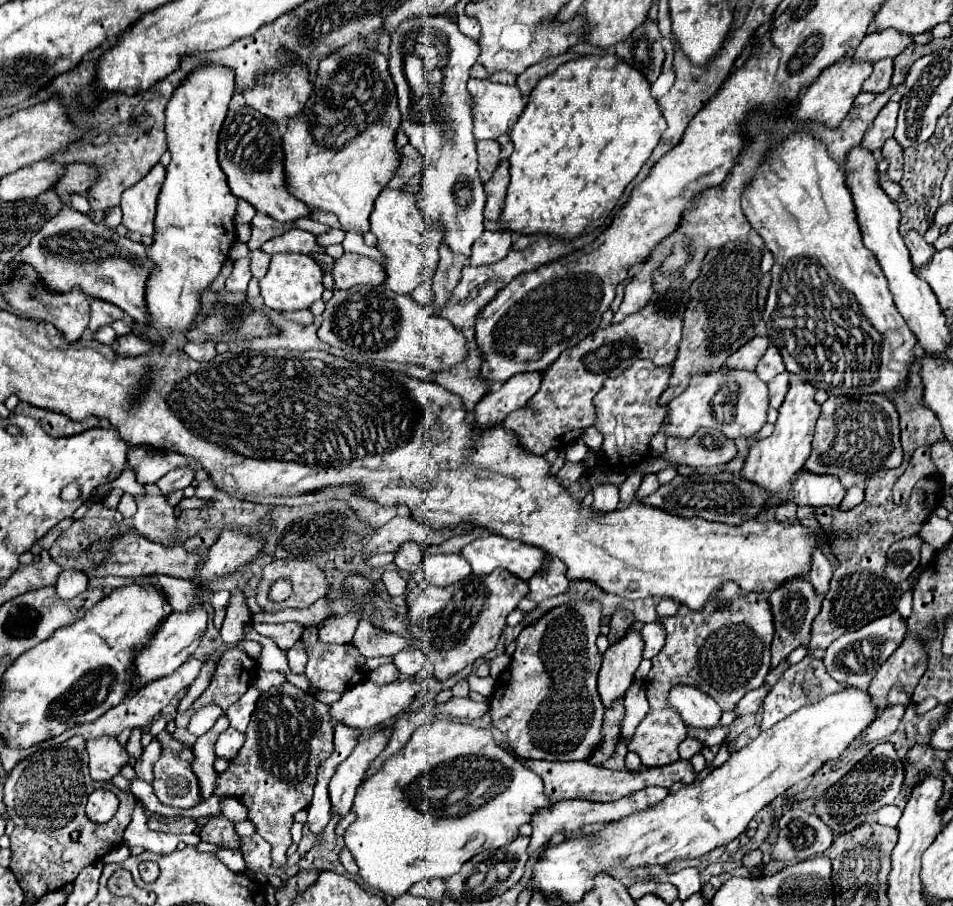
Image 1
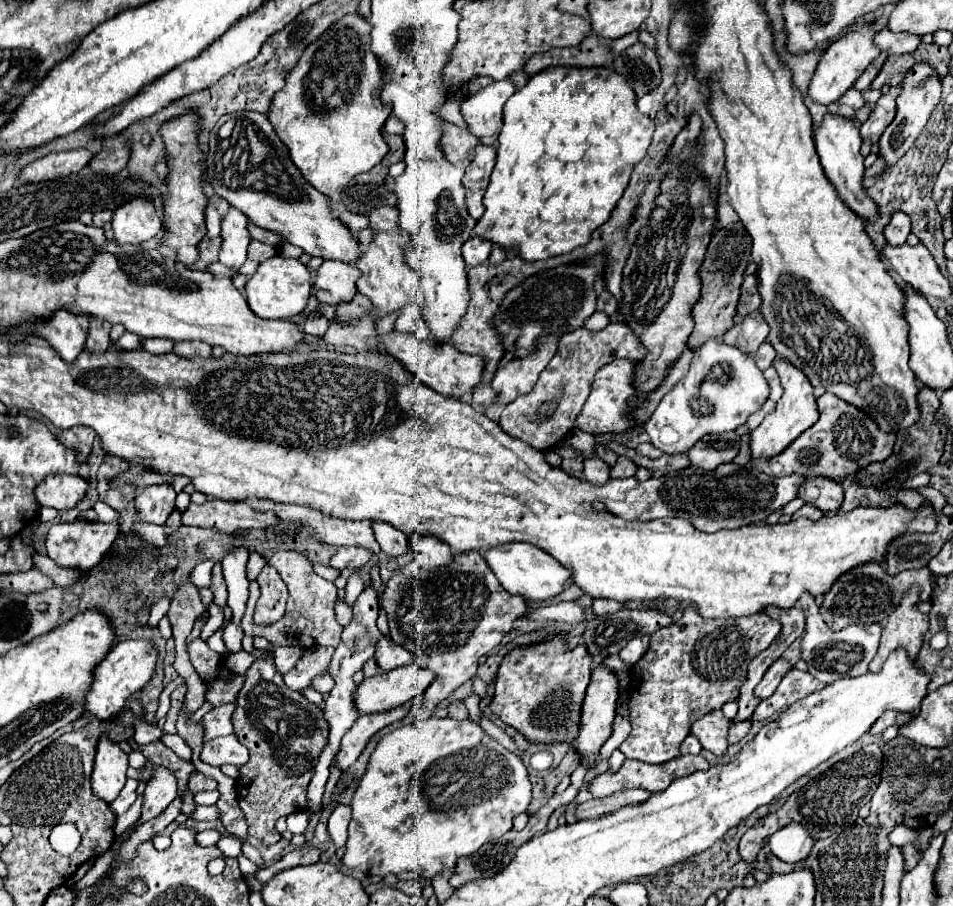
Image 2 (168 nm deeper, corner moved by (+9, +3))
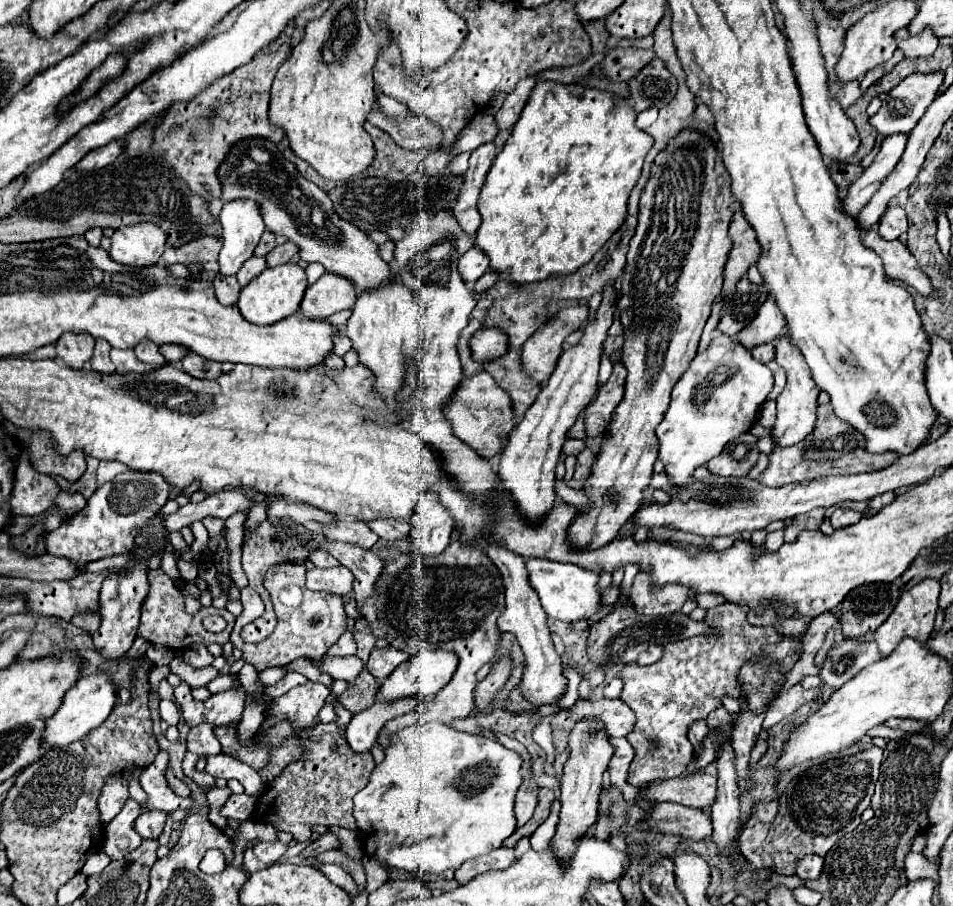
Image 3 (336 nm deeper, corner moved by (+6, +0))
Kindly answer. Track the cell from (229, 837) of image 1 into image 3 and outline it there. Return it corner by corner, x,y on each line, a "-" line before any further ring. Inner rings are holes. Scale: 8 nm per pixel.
166,769
166,779
168,779
168,785
170,785
170,789
178,795
178,797
190,797
190,787
184,783
184,781
180,781
178,777
174,777
174,773
170,771
170,769

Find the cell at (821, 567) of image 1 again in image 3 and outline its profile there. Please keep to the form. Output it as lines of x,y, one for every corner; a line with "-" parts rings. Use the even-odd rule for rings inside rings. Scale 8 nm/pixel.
840,639
834,641
820,669
820,677
824,685
838,689
854,675
858,675
864,667
880,661
880,653
874,639

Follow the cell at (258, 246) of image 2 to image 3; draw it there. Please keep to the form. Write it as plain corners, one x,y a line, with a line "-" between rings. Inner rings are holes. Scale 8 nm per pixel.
290,241
284,243
284,245
274,247
274,249
266,255
268,267
274,267
274,265
282,265
282,263
292,261
292,257
296,255
296,249
298,249
298,247
294,247
294,243
290,243

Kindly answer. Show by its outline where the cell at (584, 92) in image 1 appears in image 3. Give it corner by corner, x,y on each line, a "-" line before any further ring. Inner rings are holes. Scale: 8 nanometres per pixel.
540,81
534,87
534,91
530,93
530,99
526,101
526,107
522,109
522,115
520,115
518,123
514,125
504,149
494,159
494,163
486,175
486,183
482,187
480,199
478,199
478,211
482,215
482,225
476,231
476,245
488,255
490,267
498,273
502,273
510,267
512,269
510,279
514,283
532,283
532,281
546,279
546,277
558,275
558,273
562,273
562,275
574,273
578,269
578,265
588,263
592,259
592,255
602,247
602,243
606,243
606,239
610,239
610,235
624,223
628,195
640,177
644,159
646,159
648,151
652,149
652,145
654,145
652,135
636,127
636,111
624,97
620,97
612,91
584,87
582,83
562,85
562,83
554,83
554,81

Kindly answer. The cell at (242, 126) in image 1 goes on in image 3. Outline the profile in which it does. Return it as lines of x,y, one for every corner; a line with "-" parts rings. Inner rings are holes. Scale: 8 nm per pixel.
264,137
240,139
230,147
218,167
222,199
252,199
260,207
264,225
274,235
284,235
298,247
298,255
306,263
322,263
326,271
348,277
358,287
372,287
390,275
390,265
378,257
378,245
368,239
352,223
334,213
332,199
318,185
306,181
292,161
288,161
278,145

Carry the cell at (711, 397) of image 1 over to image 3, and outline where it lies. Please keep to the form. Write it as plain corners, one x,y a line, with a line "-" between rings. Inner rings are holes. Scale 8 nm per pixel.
726,335
712,339
710,347
692,359
688,371
672,389
672,401
664,421
656,427
656,437
660,441
658,459
664,463
676,487
690,483
696,467
706,465
728,441
752,429
772,387
774,377
770,369

